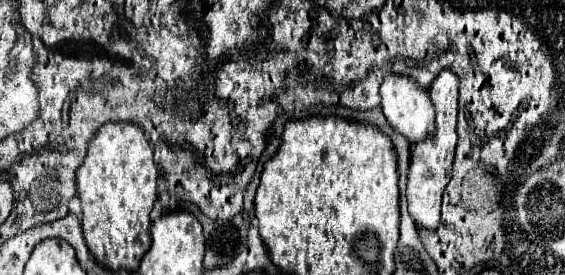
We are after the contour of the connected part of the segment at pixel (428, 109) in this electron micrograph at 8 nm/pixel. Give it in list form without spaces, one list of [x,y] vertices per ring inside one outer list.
[[[386,75],[382,85],[380,85],[380,97],[382,97],[382,113],[386,121],[396,129],[396,133],[404,135],[410,143],[422,141],[432,133],[434,129],[434,107],[428,97],[428,93],[418,87],[412,79],[402,77],[402,75]]]

